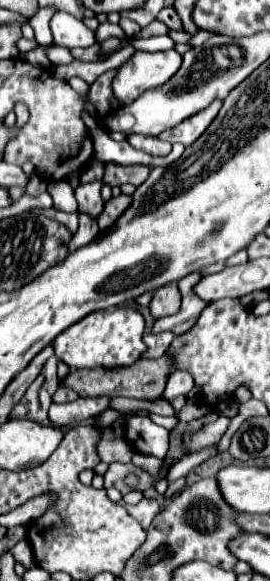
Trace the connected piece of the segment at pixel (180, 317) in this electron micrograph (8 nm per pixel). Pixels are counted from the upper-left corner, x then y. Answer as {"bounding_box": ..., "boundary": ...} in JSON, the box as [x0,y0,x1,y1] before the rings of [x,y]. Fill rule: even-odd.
{"bounding_box":[149,272,207,336],"boundary":[[[193,272],[193,274],[179,280],[179,290],[181,290],[181,296],[183,296],[181,310],[177,314],[173,314],[173,316],[165,316],[165,318],[155,320],[155,324],[153,324],[153,328],[149,332],[173,332],[175,336],[179,336],[179,334],[187,332],[195,324],[199,312],[207,306],[207,302],[193,296],[193,290],[191,290],[199,280],[201,280],[199,272]]]}

